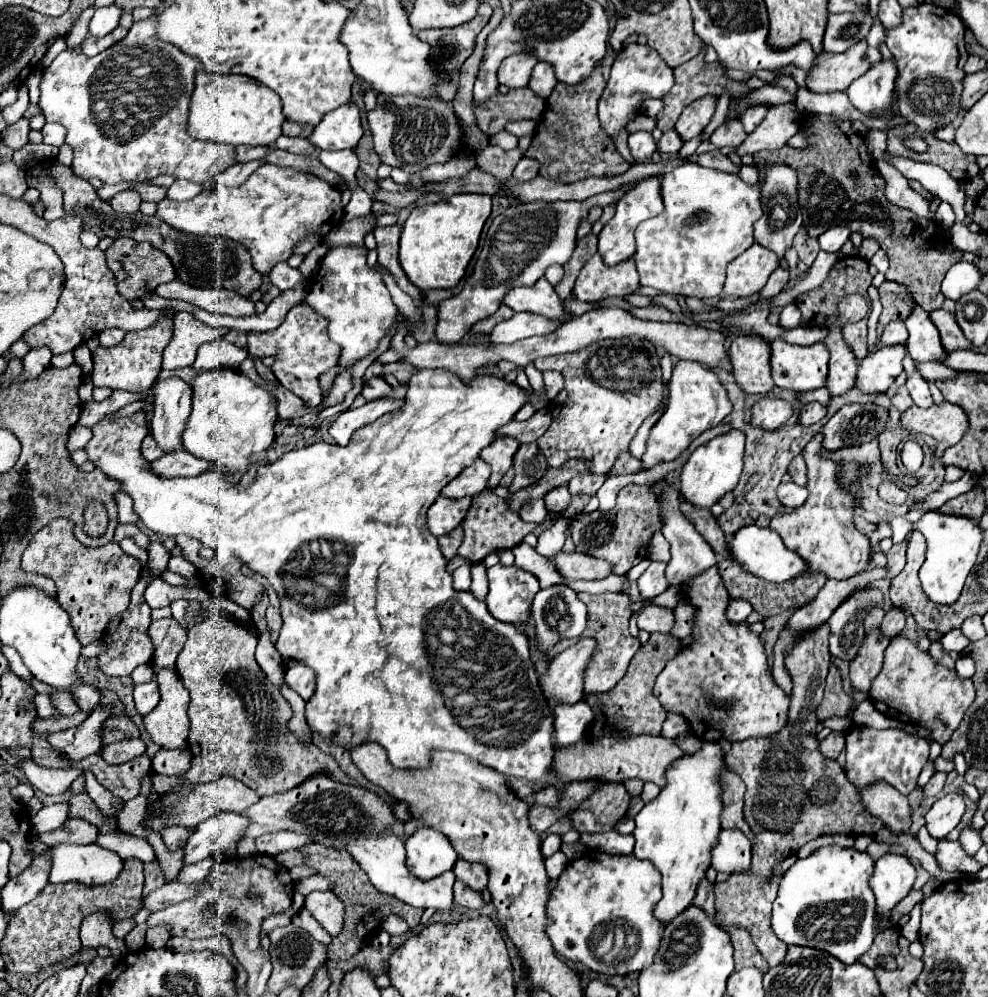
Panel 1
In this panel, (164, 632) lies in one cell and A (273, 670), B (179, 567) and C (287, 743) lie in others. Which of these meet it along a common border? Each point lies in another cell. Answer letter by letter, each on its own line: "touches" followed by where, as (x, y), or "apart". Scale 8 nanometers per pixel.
A: apart
B: apart
C: touches (182, 647)

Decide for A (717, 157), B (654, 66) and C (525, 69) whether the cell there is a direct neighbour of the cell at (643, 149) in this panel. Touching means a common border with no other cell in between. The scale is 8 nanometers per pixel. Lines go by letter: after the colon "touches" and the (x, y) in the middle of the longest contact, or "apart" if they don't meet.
A: apart
B: touches (629, 148)
C: apart

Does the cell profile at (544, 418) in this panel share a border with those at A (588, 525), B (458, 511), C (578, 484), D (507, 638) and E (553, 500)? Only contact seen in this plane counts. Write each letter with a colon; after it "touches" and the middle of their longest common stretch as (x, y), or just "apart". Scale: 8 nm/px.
A: apart
B: apart
C: apart
D: touches (501, 426)
E: apart

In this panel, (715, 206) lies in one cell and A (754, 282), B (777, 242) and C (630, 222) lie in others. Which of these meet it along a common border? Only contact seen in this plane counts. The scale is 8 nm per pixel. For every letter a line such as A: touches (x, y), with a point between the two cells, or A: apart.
A: touches (731, 261)
B: touches (760, 212)
C: touches (650, 217)

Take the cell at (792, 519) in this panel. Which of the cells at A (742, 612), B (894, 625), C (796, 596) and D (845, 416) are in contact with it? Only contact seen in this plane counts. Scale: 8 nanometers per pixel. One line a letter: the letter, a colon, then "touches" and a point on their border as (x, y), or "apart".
A: apart
B: apart
C: touches (819, 572)
D: touches (821, 443)

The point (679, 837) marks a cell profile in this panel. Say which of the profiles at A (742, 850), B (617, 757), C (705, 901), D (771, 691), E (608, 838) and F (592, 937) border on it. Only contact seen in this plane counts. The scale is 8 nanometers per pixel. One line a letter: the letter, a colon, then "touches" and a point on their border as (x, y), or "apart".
A: touches (711, 849)
B: touches (669, 768)
C: touches (696, 890)
D: touches (710, 741)
E: touches (634, 843)
F: touches (660, 885)

